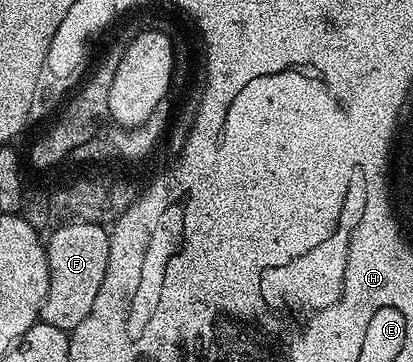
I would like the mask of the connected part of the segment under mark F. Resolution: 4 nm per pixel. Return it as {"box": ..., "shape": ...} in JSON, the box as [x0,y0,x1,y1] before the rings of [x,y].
{"box":[40,221,109,333],"shape":[[[65,221],[48,232],[45,256],[49,266],[47,297],[41,306],[40,322],[55,325],[66,333],[72,331],[91,313],[99,285],[103,285],[103,273],[107,273],[109,256],[109,231],[99,223]]]}

